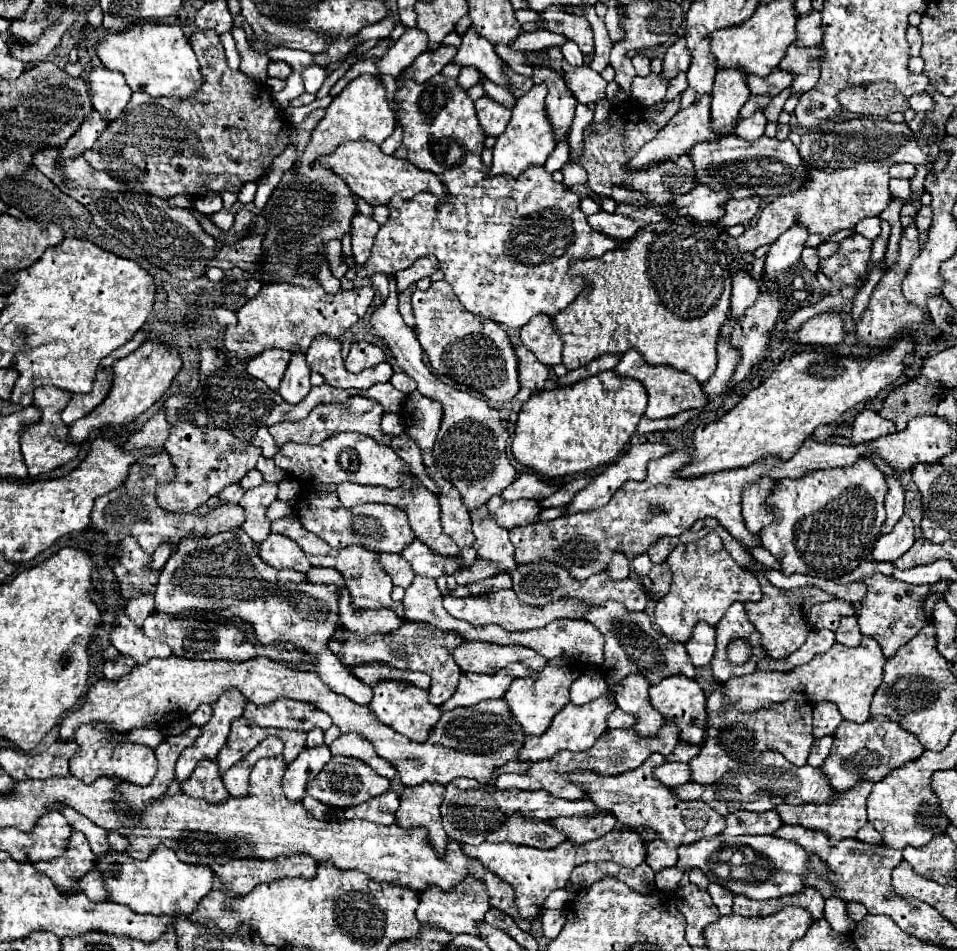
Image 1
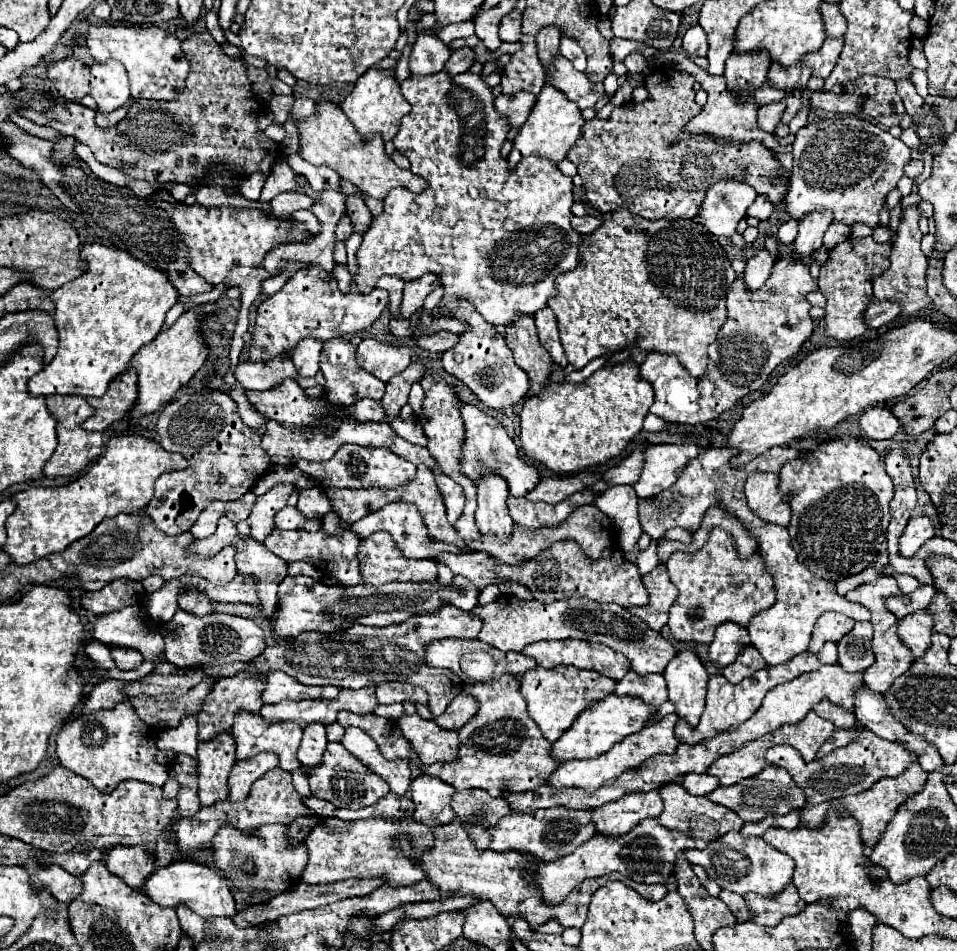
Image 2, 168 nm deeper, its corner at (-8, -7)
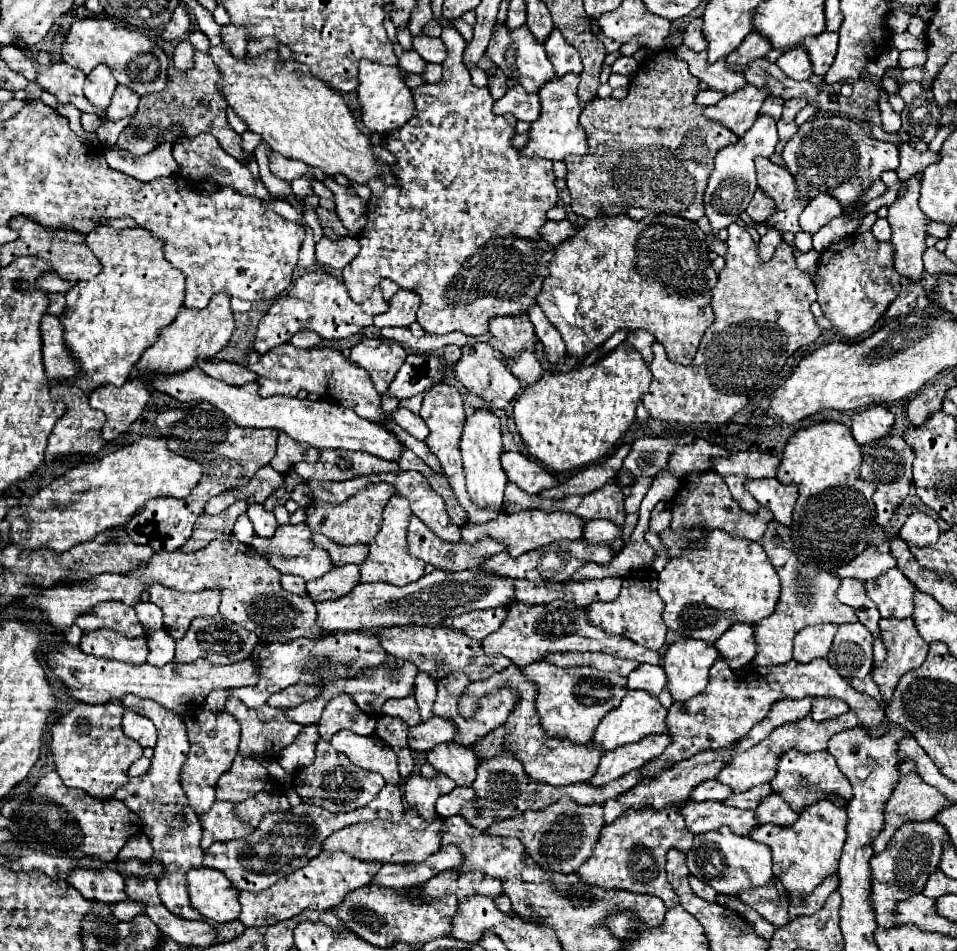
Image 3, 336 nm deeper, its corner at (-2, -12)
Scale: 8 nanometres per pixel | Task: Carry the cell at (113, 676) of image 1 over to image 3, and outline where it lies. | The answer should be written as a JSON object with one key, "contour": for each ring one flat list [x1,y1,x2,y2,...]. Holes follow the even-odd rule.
{"contour":[[96,631,96,635,84,633,80,649,94,657,114,659,130,665,142,665,148,655,146,639,124,639,114,631]]}

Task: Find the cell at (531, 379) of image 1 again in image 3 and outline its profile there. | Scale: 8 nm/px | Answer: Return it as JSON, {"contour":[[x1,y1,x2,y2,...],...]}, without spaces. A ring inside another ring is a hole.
{"contour":[[518,315,516,319,492,319,490,333,498,339,498,351,506,361,516,359,526,349,532,349,538,343,528,315]]}

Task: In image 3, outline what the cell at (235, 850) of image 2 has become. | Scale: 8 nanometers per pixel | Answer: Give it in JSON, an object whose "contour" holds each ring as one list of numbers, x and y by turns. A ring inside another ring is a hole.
{"contour":[[214,803,212,809,204,815,200,815,202,823,202,843,200,847,208,849,216,841,230,841,230,839,244,839,254,829,248,827,248,823,240,823,236,815,232,815,232,803]]}

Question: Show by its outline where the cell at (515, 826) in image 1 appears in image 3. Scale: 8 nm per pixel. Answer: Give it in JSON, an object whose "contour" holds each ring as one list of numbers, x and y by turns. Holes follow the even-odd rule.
{"contour":[[560,799,554,805,540,811,526,811,524,815,502,819,484,829,488,835,502,837,518,837,526,847,526,853,544,869,558,873,574,873,584,859,592,853,592,843,596,843,596,835,604,825,600,805,596,807,580,807,572,803,572,799]]}

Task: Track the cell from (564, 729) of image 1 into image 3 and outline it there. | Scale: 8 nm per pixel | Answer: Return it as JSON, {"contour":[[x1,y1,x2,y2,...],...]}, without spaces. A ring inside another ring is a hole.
{"contour":[[628,691,626,697,622,699,620,707,608,711,608,715,598,723,594,737,592,737,592,745,600,747,604,753,626,745,626,743,634,743,640,741,642,737,650,735,650,733,666,733,666,709,660,705,660,701,644,691]]}

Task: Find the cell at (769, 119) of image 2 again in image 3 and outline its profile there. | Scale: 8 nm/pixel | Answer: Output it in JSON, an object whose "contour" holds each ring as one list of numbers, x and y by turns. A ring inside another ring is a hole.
{"contour":[[768,95,766,101,764,101,764,105,762,105,762,109,760,109,760,115,768,115,774,121,778,121,780,115,782,115,782,105,784,105,784,99]]}

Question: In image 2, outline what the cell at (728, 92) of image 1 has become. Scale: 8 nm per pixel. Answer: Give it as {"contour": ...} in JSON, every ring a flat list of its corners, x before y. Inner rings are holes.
{"contour":[[730,54,724,70,728,90,742,90,744,96,754,94,754,90,766,82,768,68,770,58,766,58,766,54]]}

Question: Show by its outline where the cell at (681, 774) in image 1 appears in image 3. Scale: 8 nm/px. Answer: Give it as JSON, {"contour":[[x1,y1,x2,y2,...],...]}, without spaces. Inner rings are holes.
{"contour":[[712,779,712,781,704,781,704,783,696,785,690,793,690,799,698,801,698,803,710,801,710,799,712,801,724,801,728,795,732,795,732,789,728,785,716,781,716,779]]}

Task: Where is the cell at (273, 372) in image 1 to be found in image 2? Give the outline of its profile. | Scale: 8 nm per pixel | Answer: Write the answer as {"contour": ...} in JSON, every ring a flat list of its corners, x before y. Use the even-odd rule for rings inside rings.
{"contour":[[280,356,268,362,240,362,234,370,234,378,246,390,270,390,284,378,293,378,302,389,314,387,315,378,303,378,296,371,292,360,282,360]]}

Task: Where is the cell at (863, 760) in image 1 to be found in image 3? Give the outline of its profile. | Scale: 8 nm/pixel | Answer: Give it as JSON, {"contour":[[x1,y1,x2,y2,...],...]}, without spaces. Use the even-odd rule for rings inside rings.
{"contour":[[796,749,786,751,784,755,778,757,778,775,770,781,770,785,774,793,778,793,794,811,804,811,812,803,830,799,834,795,842,797,844,801,850,801,854,797,848,777,840,771,840,767,836,765,834,757,828,751,818,751,810,755,802,755]]}

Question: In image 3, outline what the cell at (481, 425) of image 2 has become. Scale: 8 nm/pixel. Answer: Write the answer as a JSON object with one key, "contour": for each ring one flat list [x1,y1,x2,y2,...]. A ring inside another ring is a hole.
{"contour":[[506,451,502,453,500,459,502,459,502,469,508,481,516,483,528,495,536,495,542,489,550,489,558,483,558,479,552,473,548,473,542,465,538,465,534,459,522,453]]}

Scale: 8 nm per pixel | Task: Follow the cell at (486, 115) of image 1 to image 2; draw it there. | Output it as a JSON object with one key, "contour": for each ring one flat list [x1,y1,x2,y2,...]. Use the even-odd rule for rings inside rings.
{"contour":[[518,92,518,94,500,94,496,98,496,110,504,112,510,120,512,126,522,126,526,122,526,118,530,116,530,110,534,108,536,102,536,94,530,92]]}

